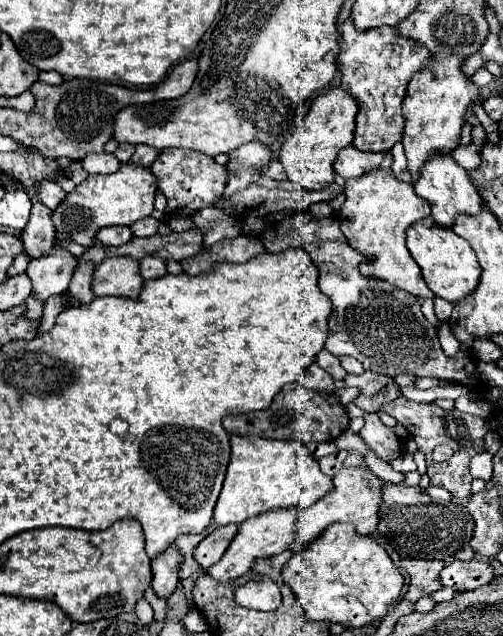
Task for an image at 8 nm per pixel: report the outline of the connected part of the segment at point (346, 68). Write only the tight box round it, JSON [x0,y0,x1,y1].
[337,21,429,153]

